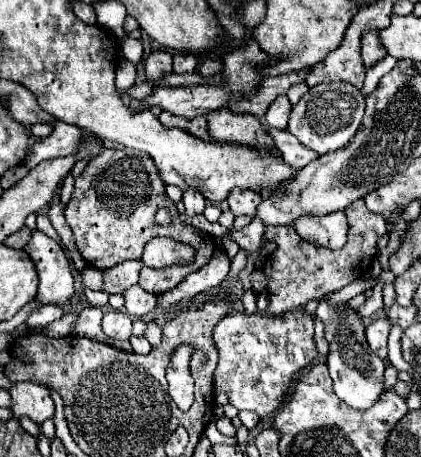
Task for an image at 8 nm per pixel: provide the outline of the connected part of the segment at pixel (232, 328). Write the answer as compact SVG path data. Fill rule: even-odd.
M295 308L283 316L231 314L213 330L218 358L215 392L225 392L227 400L239 410L253 410L261 418L273 414L285 402L285 394L295 384L295 374L311 368L319 358L313 338L313 318L305 308Z

